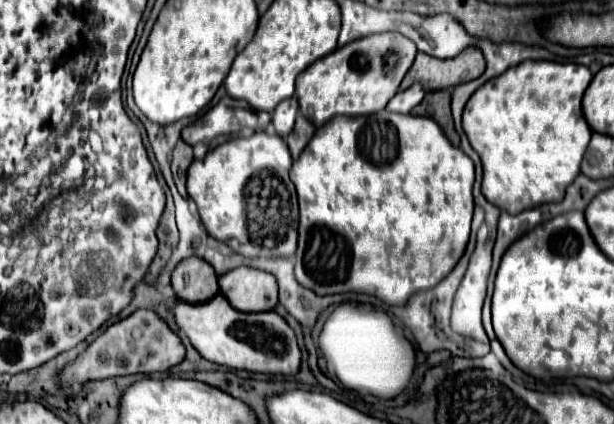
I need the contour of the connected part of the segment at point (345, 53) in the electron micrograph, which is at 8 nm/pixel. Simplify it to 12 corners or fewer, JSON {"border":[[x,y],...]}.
{"border":[[367,35],[297,77],[303,117],[385,109],[417,47]]}

